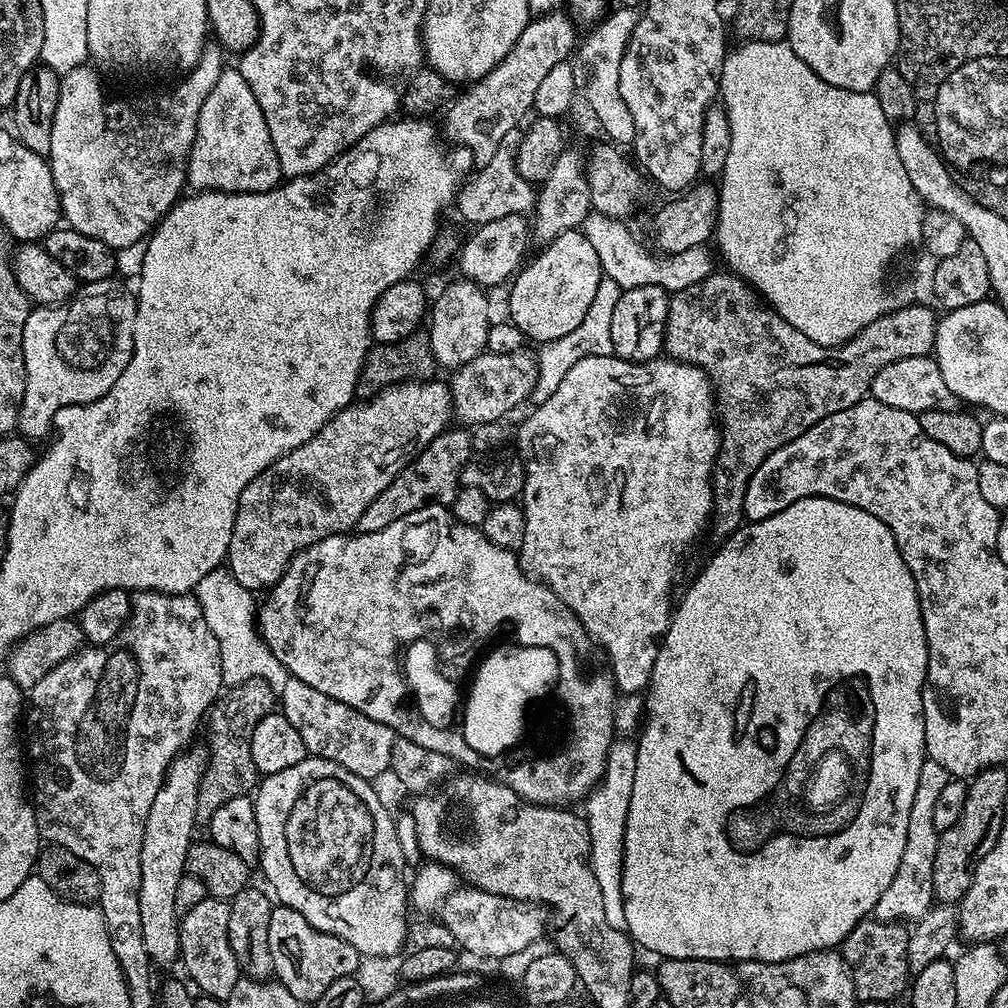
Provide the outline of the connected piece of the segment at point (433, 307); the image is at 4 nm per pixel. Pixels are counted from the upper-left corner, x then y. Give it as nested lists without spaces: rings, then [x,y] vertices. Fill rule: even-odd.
[[[456,278],[453,284],[448,284],[440,292],[440,297],[433,299],[430,304],[430,324],[432,329],[426,332],[428,345],[437,365],[441,369],[455,370],[478,358],[488,346],[488,296],[479,284],[473,280]]]

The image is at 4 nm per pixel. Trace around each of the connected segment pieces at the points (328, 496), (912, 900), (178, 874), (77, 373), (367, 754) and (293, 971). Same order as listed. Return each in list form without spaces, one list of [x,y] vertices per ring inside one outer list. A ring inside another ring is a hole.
[[[433,378],[427,382],[391,384],[388,388],[379,389],[375,394],[372,394],[369,400],[364,400],[361,404],[359,402],[349,404],[348,407],[336,413],[335,416],[331,416],[322,426],[322,430],[318,430],[318,434],[314,434],[314,438],[310,438],[310,442],[290,450],[290,454],[278,458],[278,462],[274,462],[266,471],[258,474],[258,478],[254,478],[250,482],[250,486],[246,486],[246,490],[242,490],[240,501],[238,502],[238,510],[234,518],[234,530],[230,534],[230,546],[228,547],[228,555],[226,557],[226,567],[231,572],[232,577],[238,582],[242,582],[242,586],[246,586],[249,592],[253,594],[263,593],[279,582],[284,571],[288,569],[289,562],[299,552],[305,552],[310,546],[322,542],[322,538],[351,533],[356,527],[358,518],[362,518],[362,514],[365,513],[366,506],[370,506],[370,502],[374,502],[374,498],[378,498],[378,494],[382,494],[382,490],[386,490],[386,486],[390,486],[390,482],[394,482],[394,478],[403,470],[405,464],[412,457],[420,455],[420,451],[427,444],[434,442],[434,438],[441,436],[449,427],[450,421],[454,416],[452,393],[445,385],[443,388],[438,381],[439,379]]]
[[[925,759],[922,774],[918,774],[918,790],[914,790],[914,806],[910,806],[910,827],[906,830],[906,847],[902,850],[902,862],[898,862],[898,874],[890,881],[890,887],[874,906],[872,916],[878,920],[915,922],[923,918],[934,906],[932,879],[934,878],[934,854],[938,854],[940,833],[934,826],[934,798],[949,782],[947,770],[938,762]]]
[[[195,746],[175,756],[172,765],[164,774],[164,781],[154,794],[154,806],[150,806],[150,814],[146,818],[146,830],[142,838],[142,878],[140,879],[140,893],[138,894],[138,910],[142,914],[142,942],[146,942],[146,954],[152,959],[157,969],[168,968],[172,963],[180,960],[180,918],[176,911],[174,897],[178,891],[178,882],[186,874],[188,866],[188,851],[192,849],[194,837],[192,831],[196,828],[198,817],[198,794],[204,772],[208,768],[207,747]]]
[[[119,279],[99,280],[93,284],[84,284],[82,290],[77,291],[63,304],[51,306],[36,306],[29,311],[26,318],[26,329],[56,328],[60,336],[51,340],[48,336],[39,336],[29,331],[24,341],[24,365],[26,366],[26,394],[22,398],[20,407],[19,435],[27,437],[32,442],[39,442],[44,435],[47,437],[53,431],[52,419],[66,406],[75,404],[93,404],[102,399],[106,393],[118,382],[120,372],[132,357],[134,350],[134,318],[136,317],[137,297],[132,296],[119,284]]]
[[[289,677],[281,685],[278,696],[282,698],[280,706],[281,715],[284,715],[288,722],[294,726],[298,734],[302,737],[303,745],[306,746],[309,755],[322,757],[326,761],[338,762],[344,769],[358,774],[364,780],[376,780],[377,777],[389,771],[392,762],[393,744],[398,739],[392,727],[384,723],[374,722],[372,718],[366,717],[361,711],[354,710],[353,707],[346,706],[337,699],[330,698],[329,695],[322,694],[321,691],[314,690],[301,679]]]
[[[283,906],[273,907],[270,914],[270,958],[275,979],[304,1006],[322,998],[322,994],[326,994],[327,988],[338,982],[338,978],[355,976],[362,959],[350,942],[310,926],[298,910]]]

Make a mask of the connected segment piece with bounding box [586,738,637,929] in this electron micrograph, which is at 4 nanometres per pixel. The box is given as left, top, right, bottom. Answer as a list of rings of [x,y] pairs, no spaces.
[[[613,739],[606,754],[606,766],[600,783],[588,793],[586,819],[590,830],[590,862],[594,878],[602,890],[602,906],[606,910],[606,922],[615,928],[624,928],[624,896],[620,893],[622,862],[624,861],[624,835],[626,814],[630,806],[630,794],[634,794],[634,770],[636,769],[637,741]]]

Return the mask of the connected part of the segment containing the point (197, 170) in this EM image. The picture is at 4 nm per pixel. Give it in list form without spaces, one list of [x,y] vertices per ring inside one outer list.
[[[232,66],[225,67],[218,82],[214,82],[214,90],[210,90],[210,94],[206,94],[206,102],[202,102],[198,130],[188,155],[188,184],[202,192],[268,192],[281,180],[278,154],[274,150],[274,142],[270,142],[270,130],[266,126],[262,106],[258,106],[254,90],[250,90],[240,71]]]

